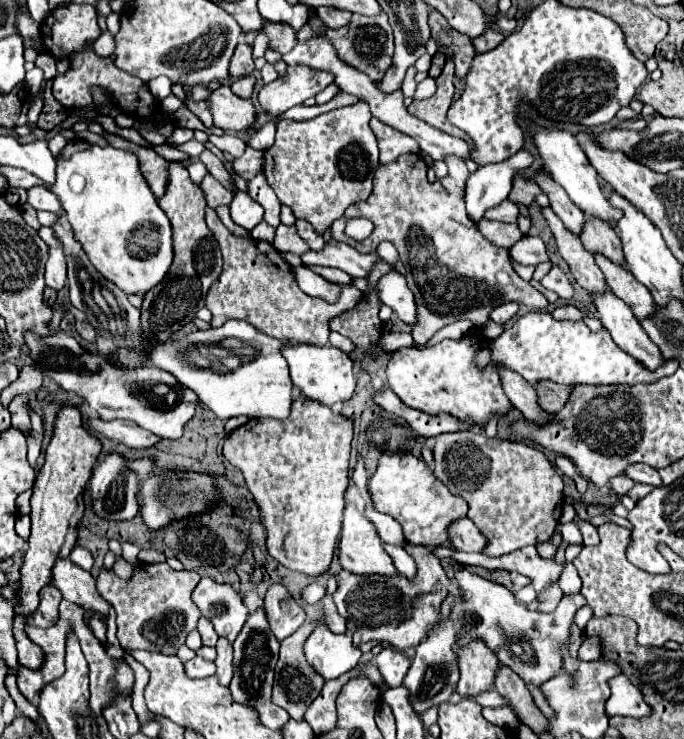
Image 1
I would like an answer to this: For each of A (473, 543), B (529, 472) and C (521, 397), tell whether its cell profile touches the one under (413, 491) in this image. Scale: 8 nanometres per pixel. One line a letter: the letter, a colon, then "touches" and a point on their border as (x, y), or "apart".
A: touches (448, 528)
B: touches (450, 491)
C: apart

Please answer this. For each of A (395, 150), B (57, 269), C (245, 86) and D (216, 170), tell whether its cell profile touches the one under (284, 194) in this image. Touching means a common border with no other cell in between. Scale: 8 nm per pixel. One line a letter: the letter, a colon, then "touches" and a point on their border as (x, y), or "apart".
A: touches (376, 139)
B: apart
C: apart
D: apart

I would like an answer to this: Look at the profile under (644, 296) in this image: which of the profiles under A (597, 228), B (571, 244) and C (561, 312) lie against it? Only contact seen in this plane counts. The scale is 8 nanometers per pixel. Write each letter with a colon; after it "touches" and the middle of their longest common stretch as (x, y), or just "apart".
A: touches (609, 259)
B: touches (601, 271)
C: apart

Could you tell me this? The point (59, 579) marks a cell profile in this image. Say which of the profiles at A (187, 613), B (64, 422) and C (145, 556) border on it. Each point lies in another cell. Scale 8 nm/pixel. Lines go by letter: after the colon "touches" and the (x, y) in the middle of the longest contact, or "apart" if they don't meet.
A: touches (101, 594)
B: touches (53, 566)
C: apart

